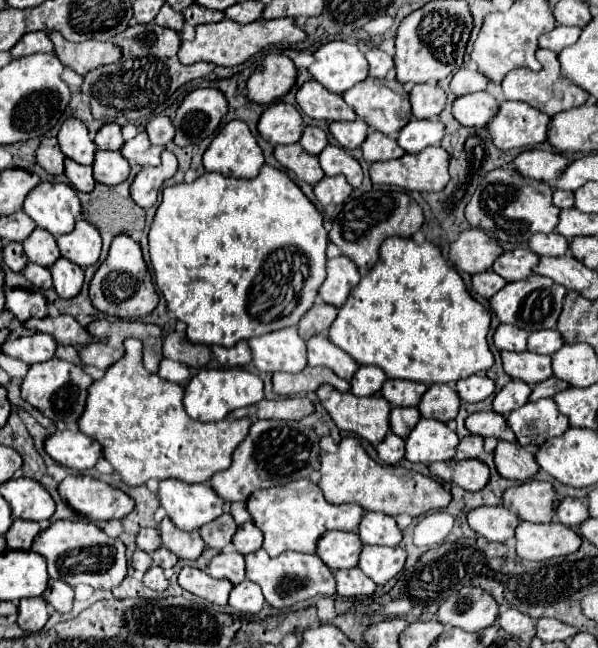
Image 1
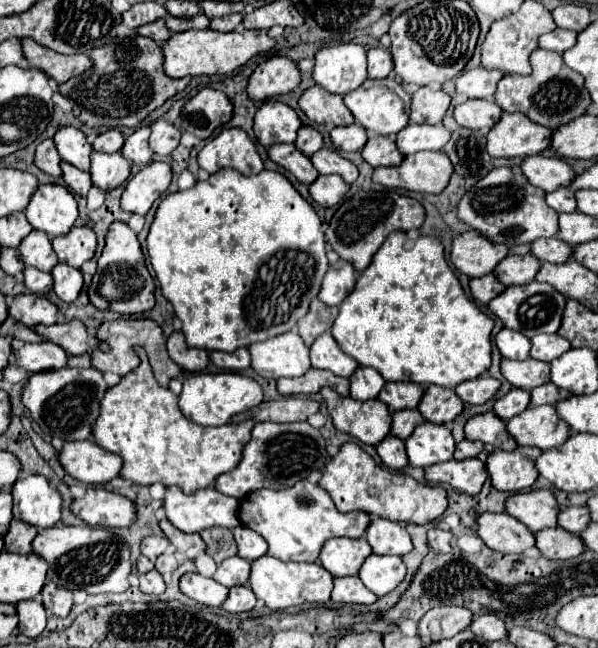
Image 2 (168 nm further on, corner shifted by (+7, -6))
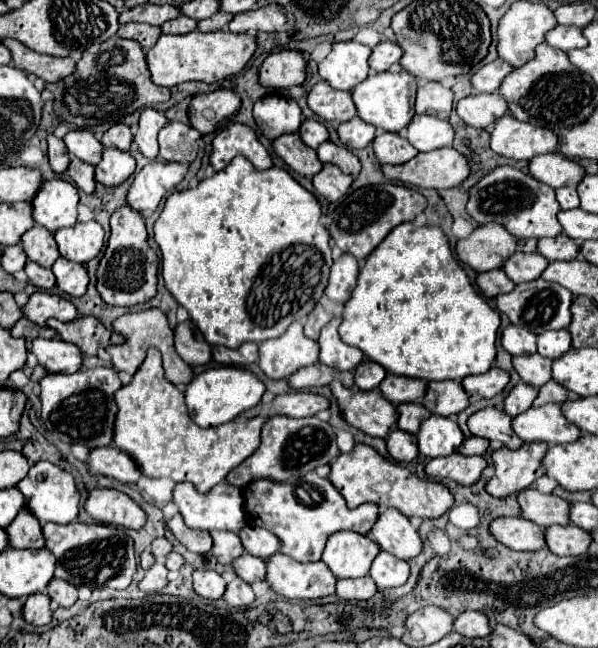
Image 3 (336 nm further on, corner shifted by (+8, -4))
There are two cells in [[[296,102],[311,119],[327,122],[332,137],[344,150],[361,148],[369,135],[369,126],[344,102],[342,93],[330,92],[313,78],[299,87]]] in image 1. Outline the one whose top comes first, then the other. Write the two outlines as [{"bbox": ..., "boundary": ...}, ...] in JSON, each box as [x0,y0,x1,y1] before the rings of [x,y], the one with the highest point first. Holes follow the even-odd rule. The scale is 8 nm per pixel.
[{"bbox":[296,78,356,122],"boundary":[[[310,78],[299,87],[296,102],[301,111],[314,120],[325,122],[354,121],[356,113],[344,102],[341,94],[330,92],[318,81]]]},{"bbox":[328,116,369,151],"boundary":[[[357,116],[354,121],[336,121],[328,124],[332,137],[336,139],[341,148],[347,151],[361,148],[362,143],[369,135],[369,126]]]}]

